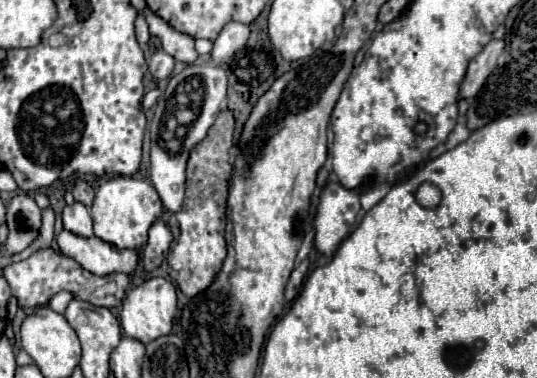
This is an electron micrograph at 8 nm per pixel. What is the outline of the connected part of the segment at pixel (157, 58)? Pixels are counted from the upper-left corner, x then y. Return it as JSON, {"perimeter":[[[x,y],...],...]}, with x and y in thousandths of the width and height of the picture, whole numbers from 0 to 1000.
{"perimeter":[[[283,95],[283,101],[279,101],[279,116],[291,127],[291,138],[279,143],[279,159],[283,159],[283,201],[287,201],[291,212],[309,212],[309,206],[324,190],[328,159],[324,159],[317,143],[305,138],[298,101]]]}

